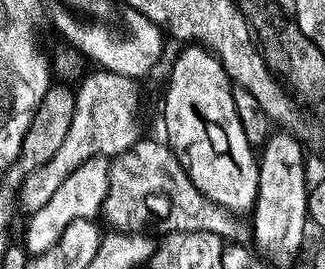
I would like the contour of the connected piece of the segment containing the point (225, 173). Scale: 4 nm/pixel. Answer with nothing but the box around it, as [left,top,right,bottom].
[164,44,260,216]

